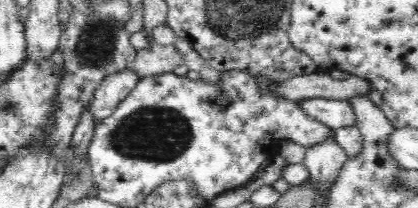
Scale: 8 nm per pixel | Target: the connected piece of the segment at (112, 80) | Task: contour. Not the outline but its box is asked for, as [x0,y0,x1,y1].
[89,68,139,124]

